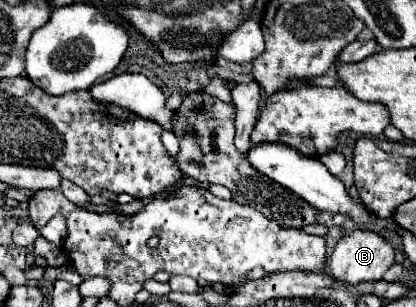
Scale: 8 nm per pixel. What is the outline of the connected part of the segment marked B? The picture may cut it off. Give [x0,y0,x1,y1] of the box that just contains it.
[328,229,396,285]

